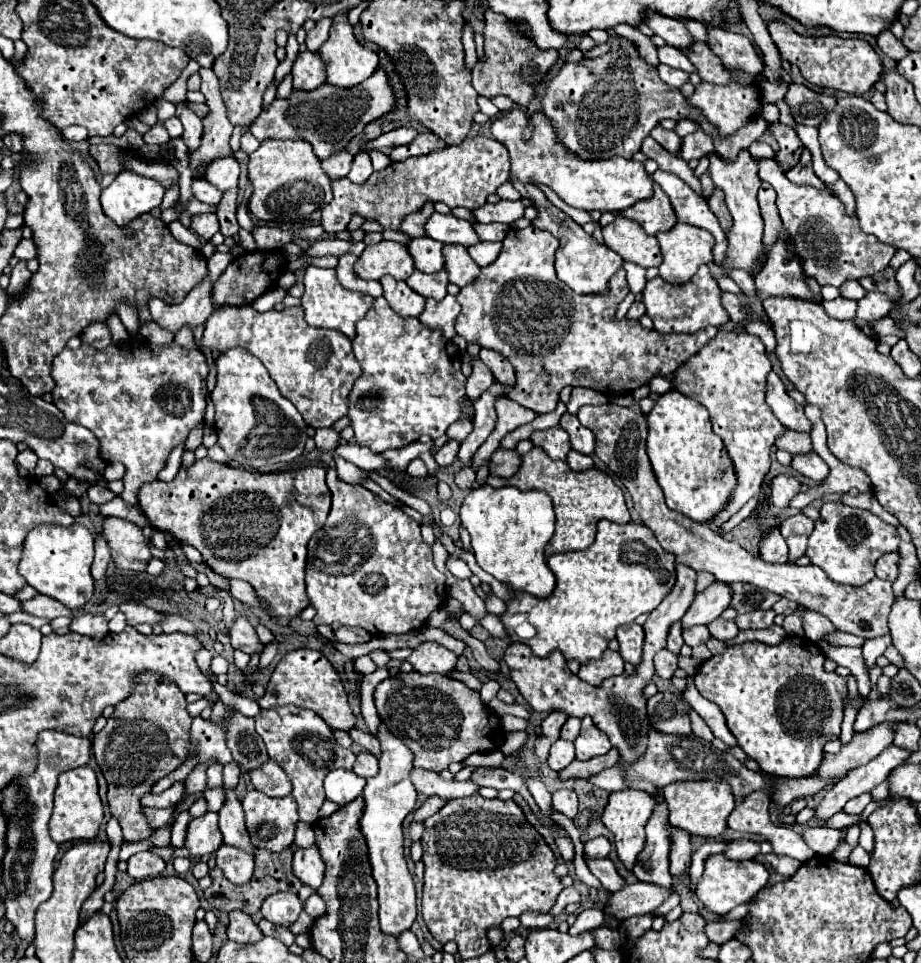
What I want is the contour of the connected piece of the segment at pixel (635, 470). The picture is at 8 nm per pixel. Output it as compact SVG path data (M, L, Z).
M602 404L602 406L582 406L578 410L578 420L594 432L596 436L596 456L622 480L622 484L628 488L634 508L638 510L642 522L654 532L656 540L666 552L672 552L676 556L676 562L692 566L696 572L708 570L716 576L720 582L750 582L758 588L766 588L770 592L776 592L806 610L814 610L832 624L842 630L850 632L862 638L876 638L888 634L888 612L894 602L892 582L874 578L864 586L846 586L832 582L822 568L808 564L808 566L796 566L796 564L768 564L760 556L754 556L746 552L740 544L724 540L716 530L712 530L708 524L696 524L688 516L682 516L680 512L674 512L666 506L662 488L656 482L656 476L652 472L648 454L646 454L646 416L636 408L624 408L618 404Z

